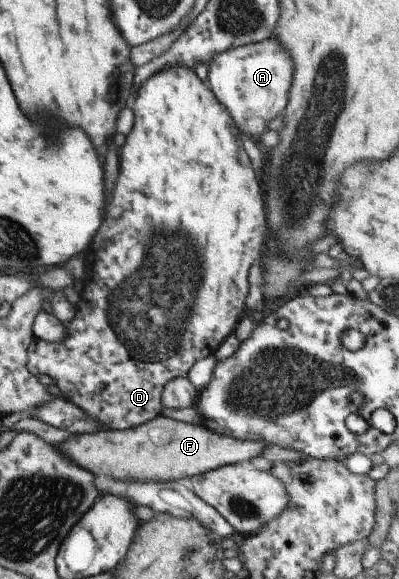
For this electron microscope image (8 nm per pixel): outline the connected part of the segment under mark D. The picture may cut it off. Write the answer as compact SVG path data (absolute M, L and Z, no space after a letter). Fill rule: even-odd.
M177 64L173 68L163 68L161 72L155 72L151 78L147 78L139 86L131 110L133 110L133 128L127 134L125 144L119 152L121 172L117 174L113 194L105 208L105 218L101 222L101 228L97 228L97 234L93 236L89 244L89 252L85 256L87 262L83 268L85 270L83 272L83 278L85 278L83 294L107 294L107 296L79 298L75 306L75 318L62 324L65 338L61 342L44 342L32 338L26 351L27 371L49 376L54 381L55 387L69 398L69 402L89 412L93 418L97 418L101 424L109 428L131 428L141 422L147 423L147 420L157 418L161 414L160 395L165 384L169 383L169 380L186 377L196 361L215 355L223 340L234 332L238 322L243 318L248 289L248 271L251 264L261 258L263 240L265 240L265 218L263 218L265 214L261 208L259 184L255 182L249 158L241 148L241 140L237 136L238 131L233 120L230 120L229 114L215 99L215 96L203 86L203 82L194 74L194 70L181 68L181 64ZM105 306L107 306L107 314L113 314L111 318L113 330L107 322Z

